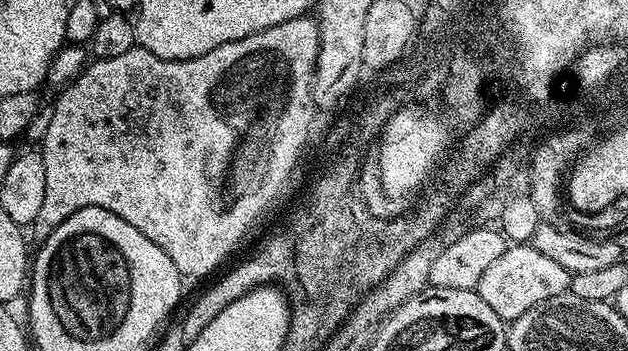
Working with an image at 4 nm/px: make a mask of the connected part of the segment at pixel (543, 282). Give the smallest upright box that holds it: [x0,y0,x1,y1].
[476,244,571,320]

